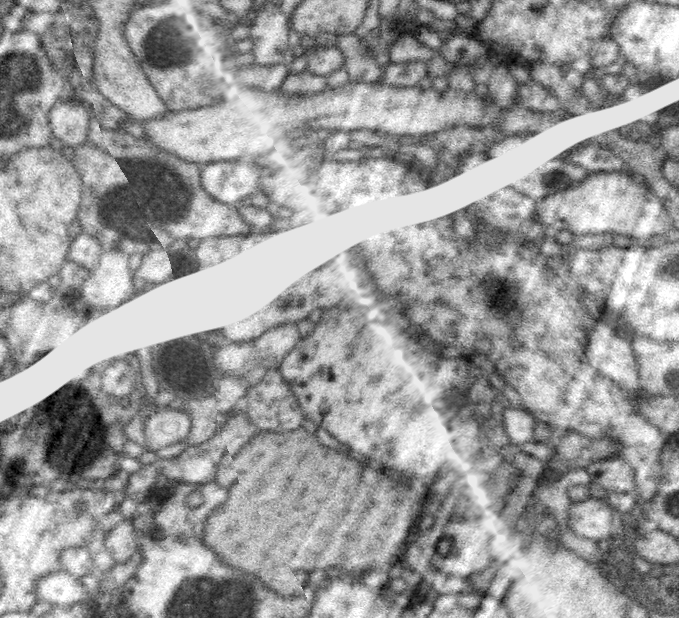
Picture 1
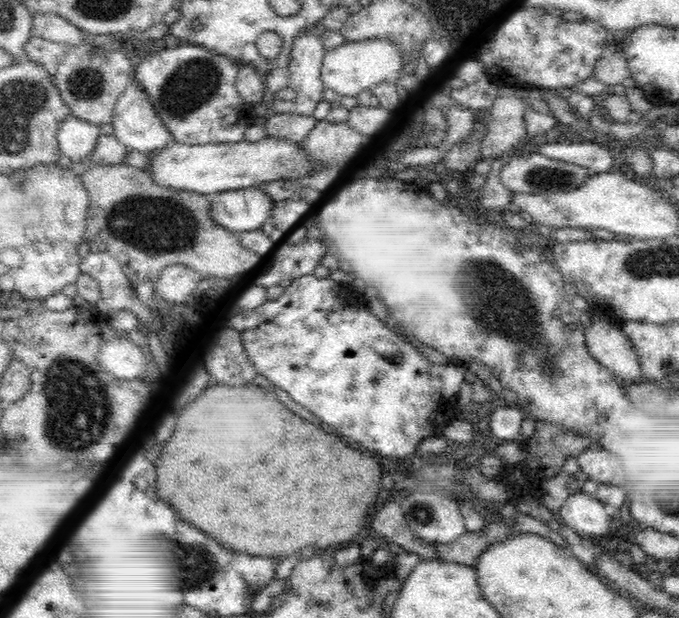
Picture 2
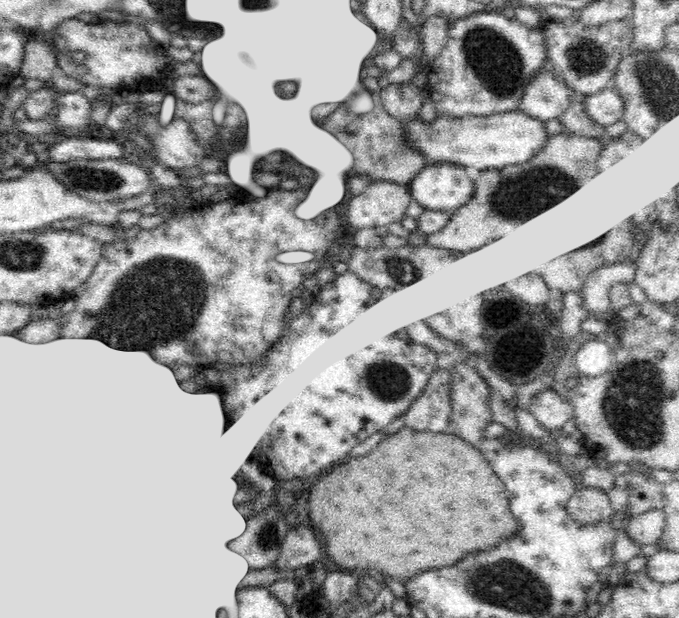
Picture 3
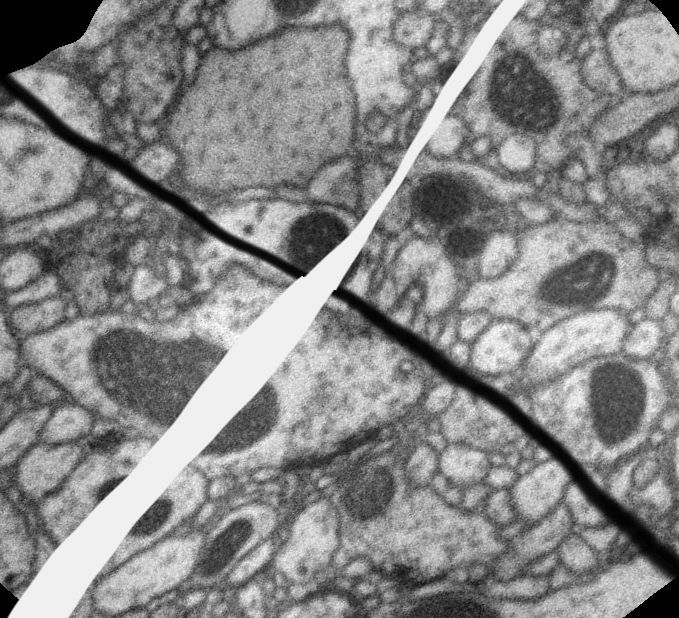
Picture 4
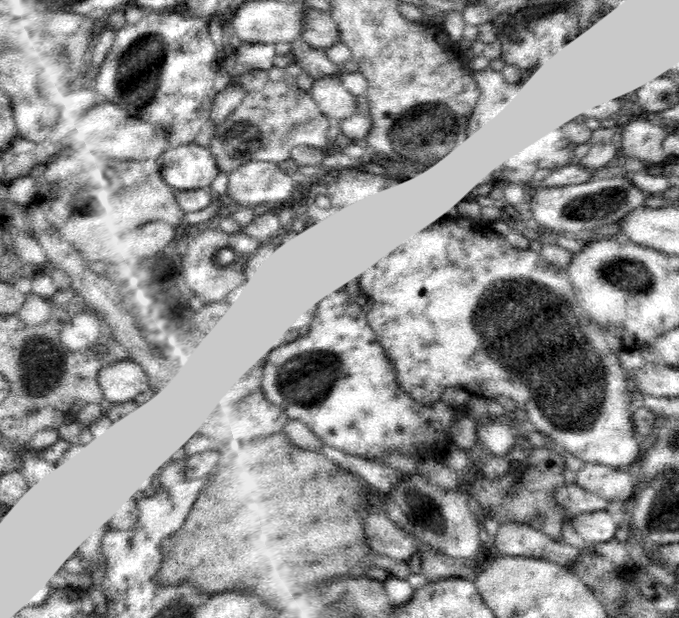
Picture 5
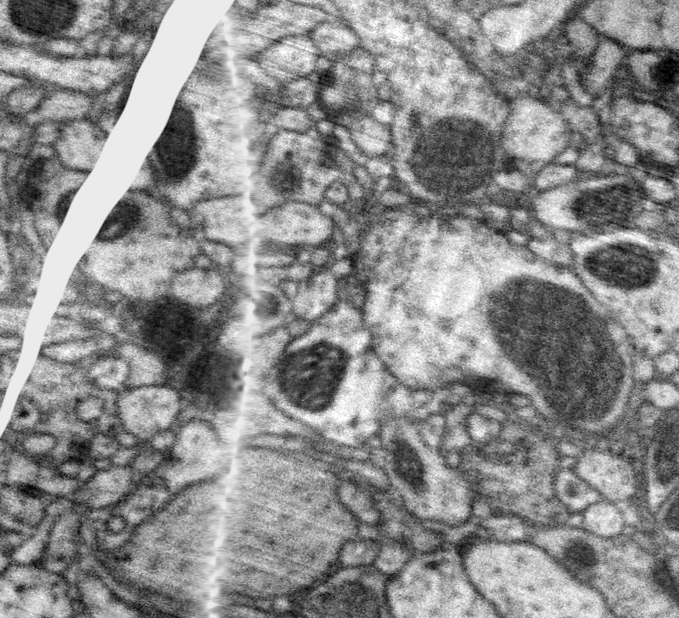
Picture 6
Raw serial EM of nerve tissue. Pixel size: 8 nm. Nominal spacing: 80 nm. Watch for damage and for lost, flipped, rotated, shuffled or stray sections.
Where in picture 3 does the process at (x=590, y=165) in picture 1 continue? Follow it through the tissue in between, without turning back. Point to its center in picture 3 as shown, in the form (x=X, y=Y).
(x=66, y=148)

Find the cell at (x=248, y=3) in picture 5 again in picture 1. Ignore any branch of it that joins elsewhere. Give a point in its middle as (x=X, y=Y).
(x=339, y=6)

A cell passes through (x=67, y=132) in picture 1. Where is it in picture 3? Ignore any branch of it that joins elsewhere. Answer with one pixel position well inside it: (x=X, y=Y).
(x=605, y=108)

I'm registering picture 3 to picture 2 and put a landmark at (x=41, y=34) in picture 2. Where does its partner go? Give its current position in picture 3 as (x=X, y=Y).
(x=627, y=8)

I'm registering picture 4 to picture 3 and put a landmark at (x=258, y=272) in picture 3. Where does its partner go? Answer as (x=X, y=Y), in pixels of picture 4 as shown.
(x=325, y=376)

